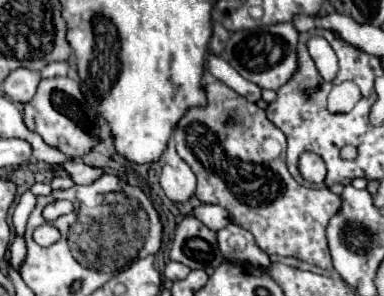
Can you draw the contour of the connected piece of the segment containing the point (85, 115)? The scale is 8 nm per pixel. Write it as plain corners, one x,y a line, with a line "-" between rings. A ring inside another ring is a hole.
43,78
39,82
37,94
31,102
25,104
25,126
33,132
37,132
49,146
59,148
71,158
79,158
87,154
95,144
95,130
97,130
97,118
89,110
85,110
85,98
79,90
79,84
71,78

